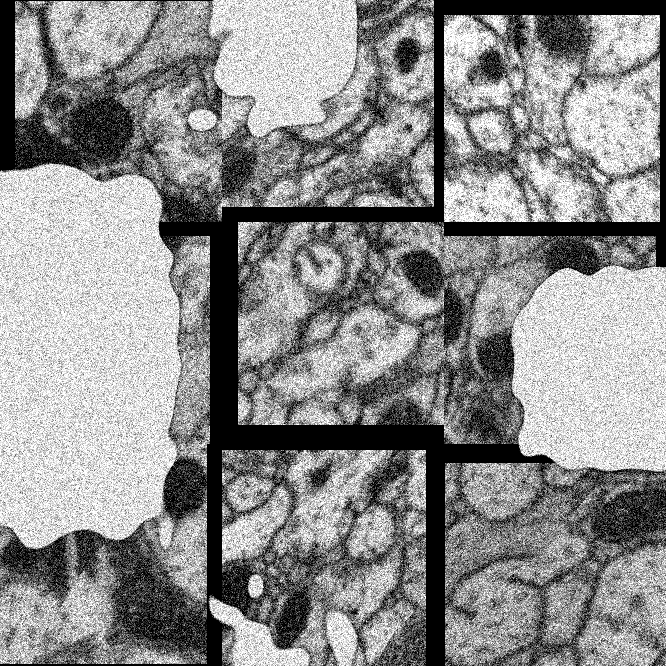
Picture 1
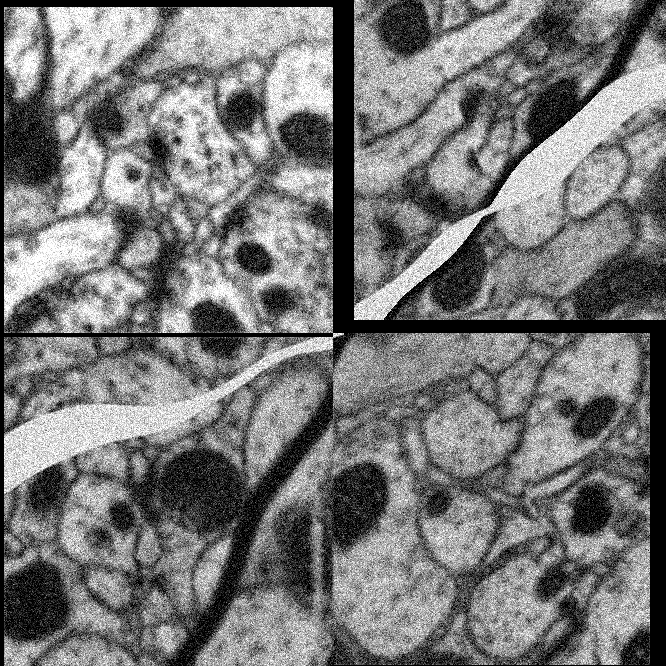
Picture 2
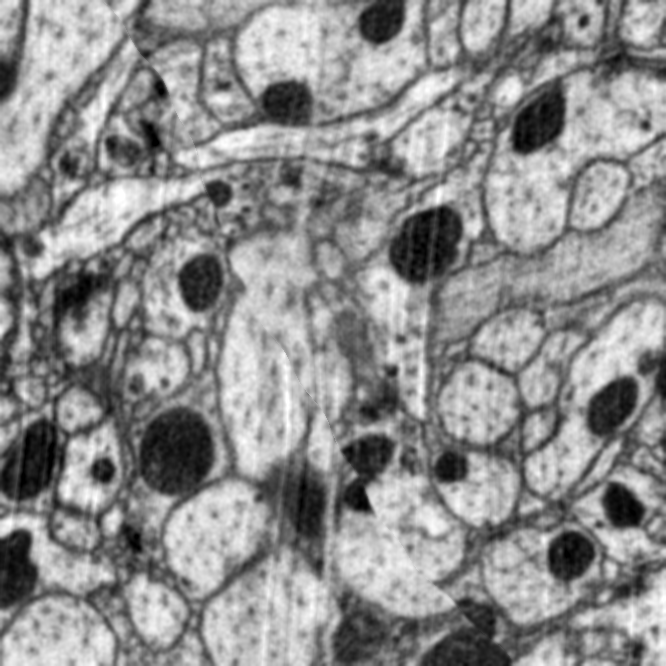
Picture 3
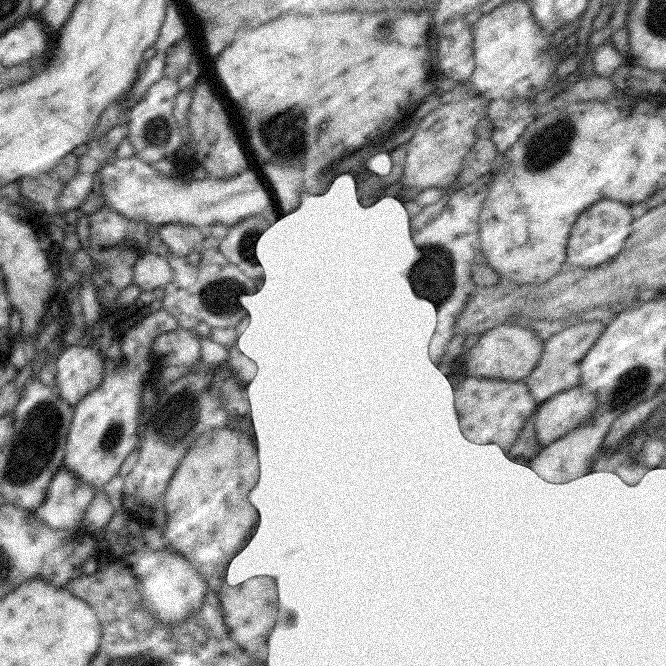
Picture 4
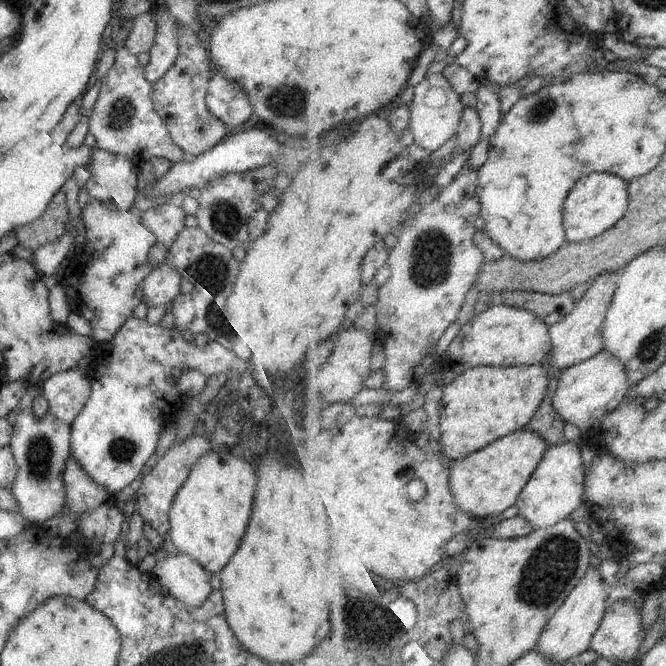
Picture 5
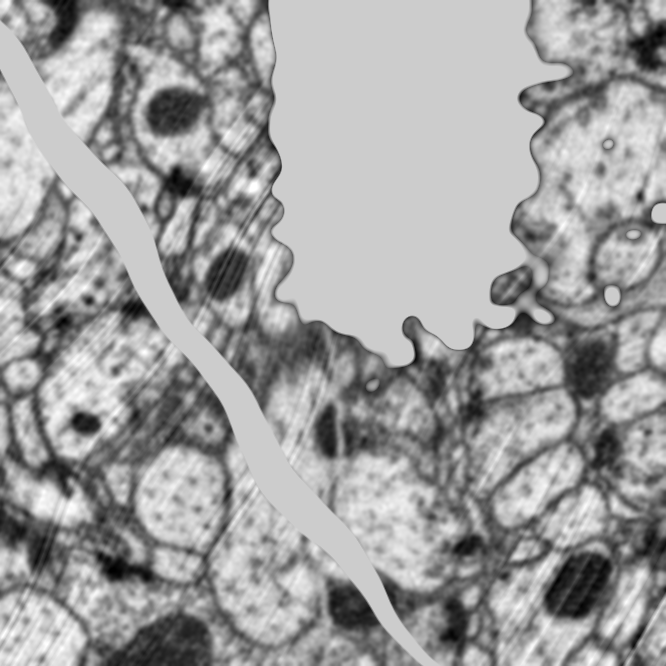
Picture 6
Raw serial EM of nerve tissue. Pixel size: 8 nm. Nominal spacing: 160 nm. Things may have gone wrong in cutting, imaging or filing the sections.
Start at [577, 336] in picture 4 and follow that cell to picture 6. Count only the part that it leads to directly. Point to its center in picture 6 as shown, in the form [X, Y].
[636, 329]

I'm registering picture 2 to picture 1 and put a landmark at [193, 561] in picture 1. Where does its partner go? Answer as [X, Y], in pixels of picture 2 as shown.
[372, 616]

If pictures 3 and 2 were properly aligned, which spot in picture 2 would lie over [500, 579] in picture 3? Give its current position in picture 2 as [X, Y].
[479, 623]

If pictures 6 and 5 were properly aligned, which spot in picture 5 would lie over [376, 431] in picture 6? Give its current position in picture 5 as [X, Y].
[350, 405]

